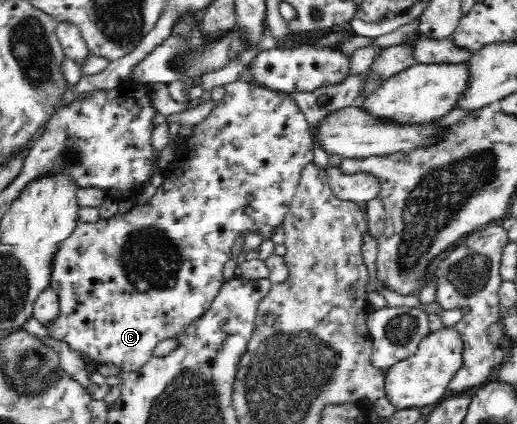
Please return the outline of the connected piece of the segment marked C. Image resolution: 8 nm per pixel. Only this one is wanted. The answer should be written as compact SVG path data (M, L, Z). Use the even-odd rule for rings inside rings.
M236 80L228 82L225 86L224 98L216 104L208 118L194 125L190 138L180 144L172 162L172 170L168 169L164 182L157 187L156 193L142 205L135 204L126 213L116 213L113 217L102 219L102 222L90 223L79 219L76 230L72 236L60 244L55 254L54 272L52 273L52 290L57 292L60 305L60 314L56 321L47 327L50 338L58 339L69 344L74 350L84 352L85 355L103 365L111 362L120 368L123 374L139 370L154 356L156 345L164 339L178 336L187 326L194 324L210 308L212 301L219 293L219 288L224 283L224 264L234 248L235 240L246 236L249 232L260 232L265 240L270 240L277 226L284 223L286 213L292 204L292 196L300 184L304 168L313 163L314 144L312 142L310 127L306 116L301 112L293 95L258 85L256 82Z

